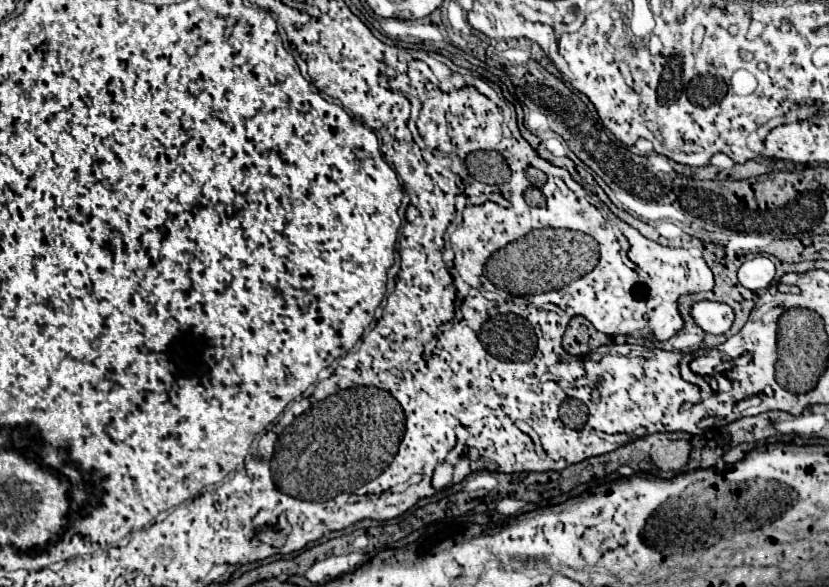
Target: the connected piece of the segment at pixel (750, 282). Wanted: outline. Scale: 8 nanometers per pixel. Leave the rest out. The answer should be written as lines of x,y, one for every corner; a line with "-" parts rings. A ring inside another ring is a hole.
756,256
740,268
740,280
748,290
764,290
774,280
774,262
766,256

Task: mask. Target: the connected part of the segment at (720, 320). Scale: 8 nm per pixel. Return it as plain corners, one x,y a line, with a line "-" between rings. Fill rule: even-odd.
698,302
692,308
692,316
696,324
708,334
724,334
732,326
732,312
720,302

